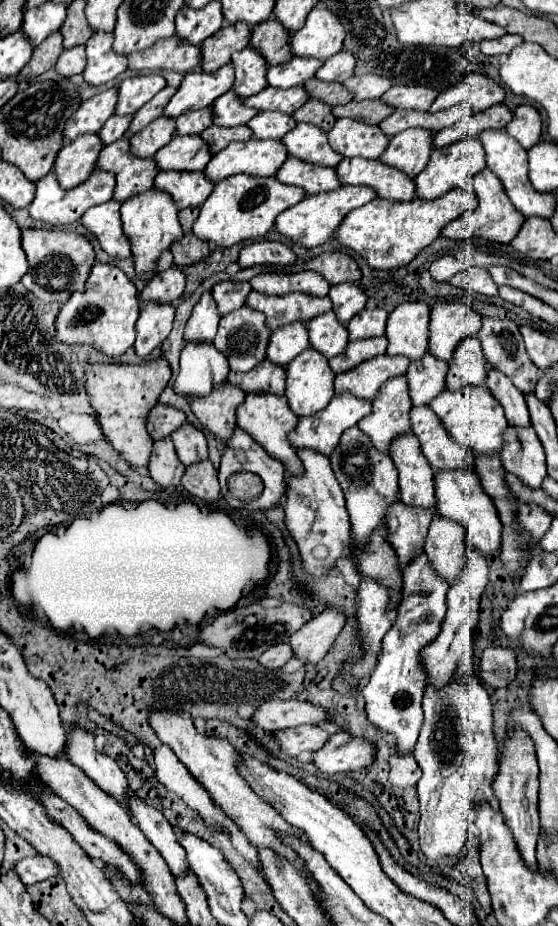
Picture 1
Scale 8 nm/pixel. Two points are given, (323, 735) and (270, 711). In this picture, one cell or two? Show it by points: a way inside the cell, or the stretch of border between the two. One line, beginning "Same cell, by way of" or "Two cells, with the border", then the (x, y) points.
Two cells, with the border (274, 734), (275, 732), (286, 730), (287, 728), (296, 728), (297, 726), (302, 725), (318, 725)

